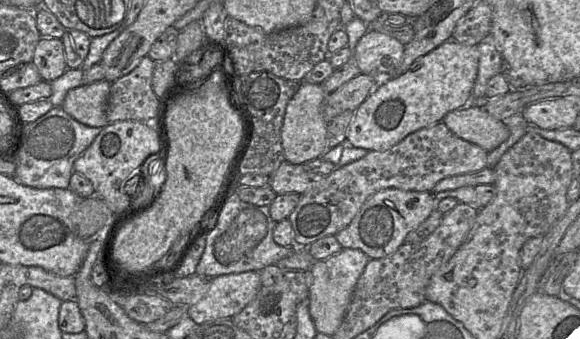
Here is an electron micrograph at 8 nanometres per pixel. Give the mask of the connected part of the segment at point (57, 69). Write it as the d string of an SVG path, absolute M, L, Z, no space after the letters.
M41 37L32 57L42 80L50 83L59 78L67 69L62 40L54 37Z

